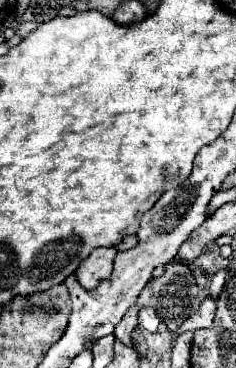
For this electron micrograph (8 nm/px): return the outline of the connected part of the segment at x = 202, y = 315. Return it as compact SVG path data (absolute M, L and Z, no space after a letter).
M207 295L207 297L201 301L197 313L195 313L193 317L189 317L177 331L173 331L173 335L179 335L179 333L183 333L183 331L197 331L197 329L205 329L205 327L209 327L209 325L213 323L215 309L217 309L215 297Z

